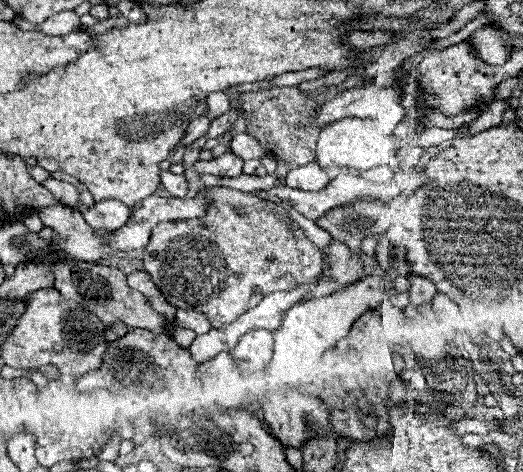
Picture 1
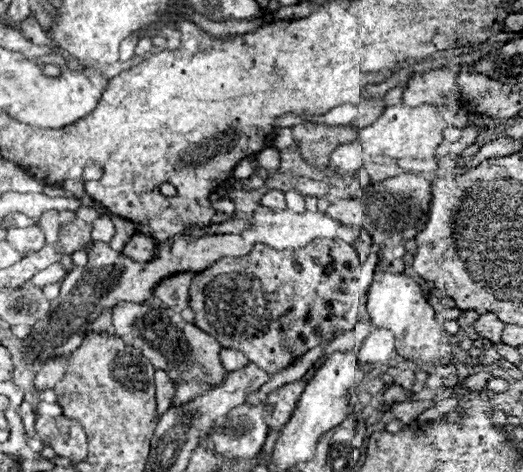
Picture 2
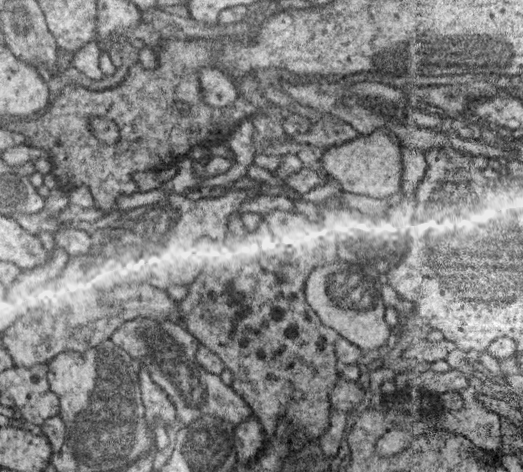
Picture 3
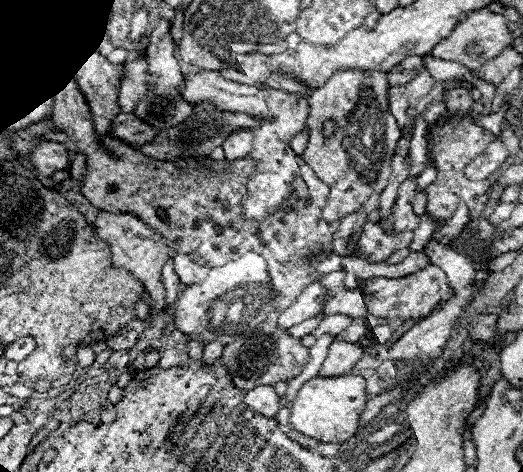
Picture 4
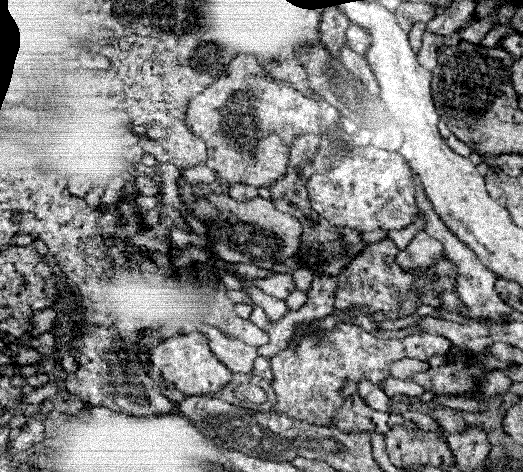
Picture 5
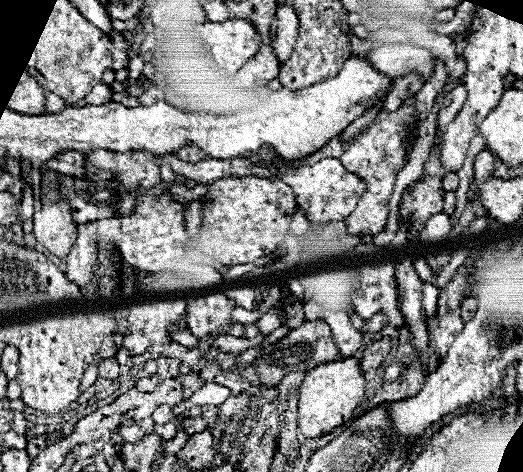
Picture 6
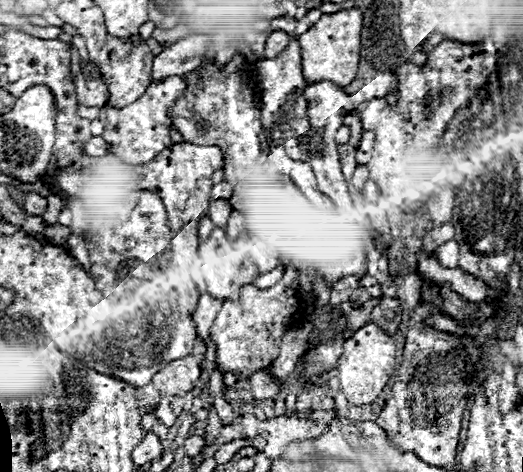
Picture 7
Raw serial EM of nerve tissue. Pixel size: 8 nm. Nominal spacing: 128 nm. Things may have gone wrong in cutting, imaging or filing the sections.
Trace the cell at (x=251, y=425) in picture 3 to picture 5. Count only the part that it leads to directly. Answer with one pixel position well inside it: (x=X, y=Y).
(x=331, y=30)

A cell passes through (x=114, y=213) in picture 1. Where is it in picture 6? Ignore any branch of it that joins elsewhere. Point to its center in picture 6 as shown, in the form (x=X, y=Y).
(x=410, y=84)

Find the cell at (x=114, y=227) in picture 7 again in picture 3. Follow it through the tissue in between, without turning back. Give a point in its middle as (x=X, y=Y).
(x=80, y=323)

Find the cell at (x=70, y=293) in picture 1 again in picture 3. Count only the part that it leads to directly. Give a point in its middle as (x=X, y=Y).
(x=170, y=352)

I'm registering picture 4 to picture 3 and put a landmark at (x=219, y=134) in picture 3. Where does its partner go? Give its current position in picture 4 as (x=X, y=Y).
(x=413, y=261)

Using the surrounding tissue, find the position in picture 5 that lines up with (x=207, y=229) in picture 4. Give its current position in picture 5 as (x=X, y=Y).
(x=289, y=168)

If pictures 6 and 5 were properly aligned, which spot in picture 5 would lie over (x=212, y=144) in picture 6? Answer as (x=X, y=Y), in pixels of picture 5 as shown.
(x=413, y=133)

